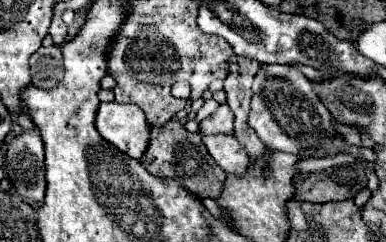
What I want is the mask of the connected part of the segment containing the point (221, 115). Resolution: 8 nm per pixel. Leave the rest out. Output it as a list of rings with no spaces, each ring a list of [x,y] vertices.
[[[222,104],[212,116],[200,122],[200,134],[210,136],[210,134],[232,134],[232,112],[228,104]]]

